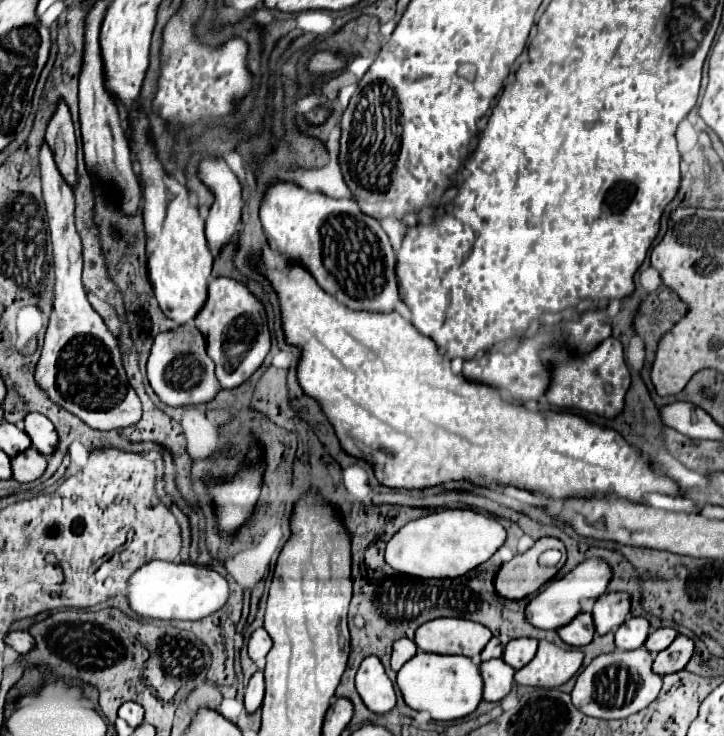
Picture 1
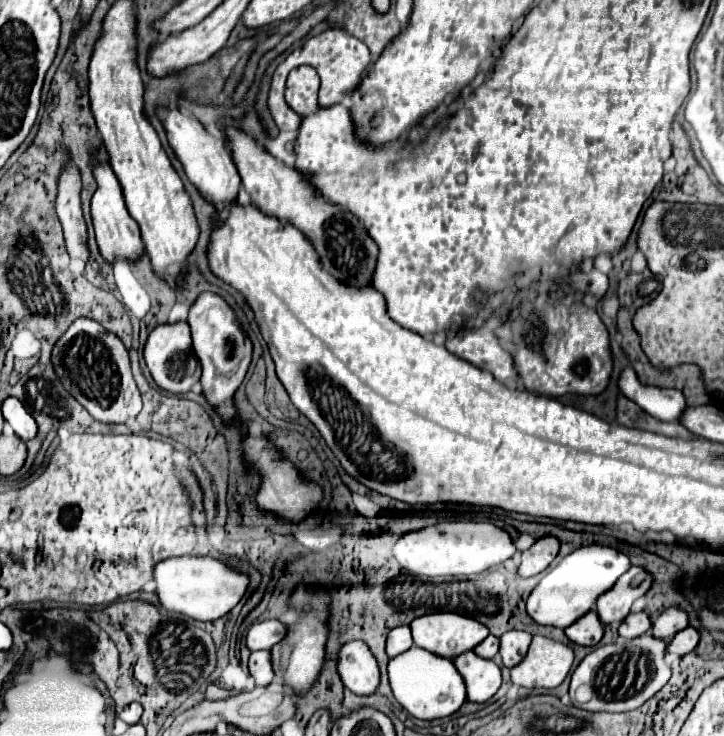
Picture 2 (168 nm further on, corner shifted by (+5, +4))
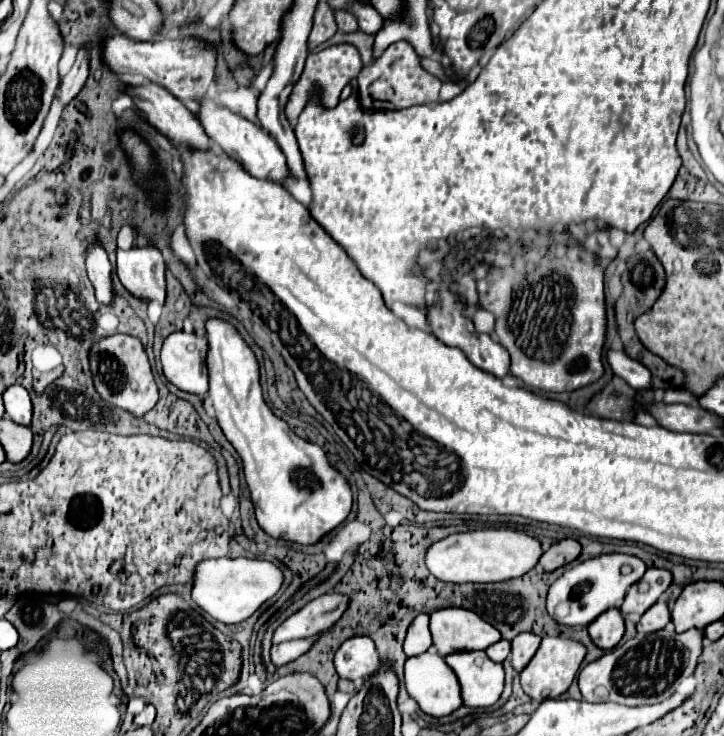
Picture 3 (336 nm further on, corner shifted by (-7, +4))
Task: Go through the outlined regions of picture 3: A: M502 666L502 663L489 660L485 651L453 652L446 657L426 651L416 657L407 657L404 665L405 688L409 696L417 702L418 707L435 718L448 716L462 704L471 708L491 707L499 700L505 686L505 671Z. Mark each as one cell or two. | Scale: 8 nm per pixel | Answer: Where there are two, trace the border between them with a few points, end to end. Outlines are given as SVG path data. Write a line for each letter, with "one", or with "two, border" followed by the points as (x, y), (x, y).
A: two, border (444, 657), (443, 661), (451, 669), (459, 685), (459, 695), (462, 703)

